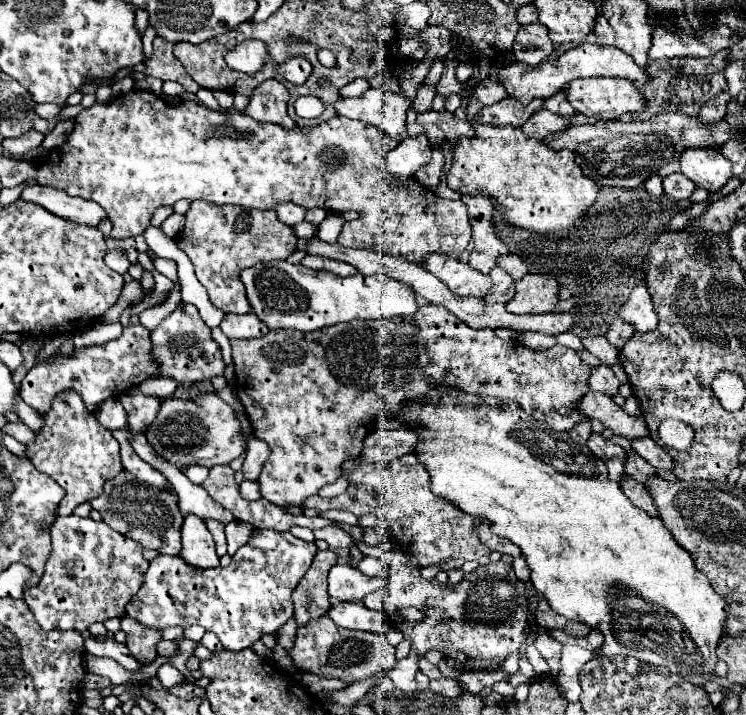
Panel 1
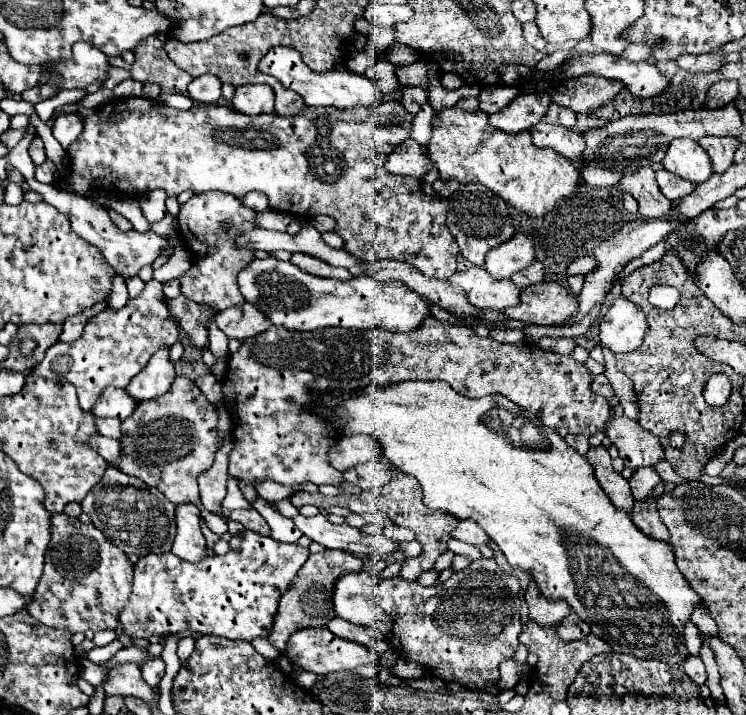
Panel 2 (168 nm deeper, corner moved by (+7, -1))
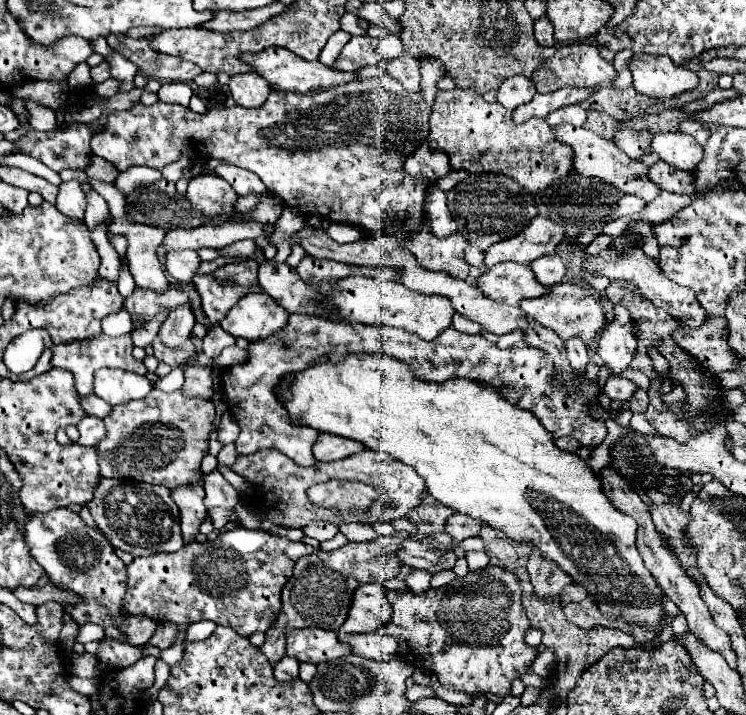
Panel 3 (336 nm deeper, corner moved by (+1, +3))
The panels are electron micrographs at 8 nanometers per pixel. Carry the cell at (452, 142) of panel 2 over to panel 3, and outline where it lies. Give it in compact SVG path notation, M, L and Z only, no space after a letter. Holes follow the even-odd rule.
M450 89L438 91L432 103L430 113L430 135L428 135L430 149L440 149L448 153L452 169L466 169L468 173L502 173L516 179L524 189L536 193L546 189L556 179L562 179L572 169L572 149L570 145L558 141L554 137L554 129L544 121L532 117L522 125L514 125L512 111L498 103L486 103L474 89Z

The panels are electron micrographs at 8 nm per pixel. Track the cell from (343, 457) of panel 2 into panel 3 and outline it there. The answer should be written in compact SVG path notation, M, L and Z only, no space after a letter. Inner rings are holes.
M318 433L318 439L314 443L314 459L316 461L338 461L342 457L350 457L358 451L362 451L366 447L362 447L362 443L358 441L350 441L344 437L334 437L330 433Z

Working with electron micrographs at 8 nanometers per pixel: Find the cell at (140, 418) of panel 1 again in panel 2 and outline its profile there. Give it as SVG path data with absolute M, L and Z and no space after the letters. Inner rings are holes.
M164 347L156 351L150 363L130 381L130 385L126 387L126 393L132 399L136 399L136 403L148 401L168 393L174 379L176 379L174 365L168 361L168 349Z

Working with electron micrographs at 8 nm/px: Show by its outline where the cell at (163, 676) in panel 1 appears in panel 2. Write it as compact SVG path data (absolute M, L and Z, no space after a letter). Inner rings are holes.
M156 657L154 661L150 661L150 663L146 663L142 667L142 677L150 687L158 687L164 673L166 673L166 665L164 665L164 661L160 657Z

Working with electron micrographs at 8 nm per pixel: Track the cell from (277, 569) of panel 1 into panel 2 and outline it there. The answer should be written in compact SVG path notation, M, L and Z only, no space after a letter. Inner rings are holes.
M248 529L230 539L230 551L224 557L210 555L200 563L188 563L174 553L148 553L136 563L134 587L120 613L120 623L134 639L170 635L186 629L232 641L268 637L278 601L308 555L308 547L282 543Z

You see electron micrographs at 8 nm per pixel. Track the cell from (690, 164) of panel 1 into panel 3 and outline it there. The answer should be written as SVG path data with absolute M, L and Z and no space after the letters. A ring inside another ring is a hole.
M656 133L652 141L652 151L660 155L662 161L674 165L676 169L694 171L702 161L702 147L694 137L684 133Z

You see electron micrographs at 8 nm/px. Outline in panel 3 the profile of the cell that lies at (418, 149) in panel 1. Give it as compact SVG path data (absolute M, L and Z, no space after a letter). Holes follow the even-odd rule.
M420 145L404 163L408 175L422 175L430 181L438 181L450 173L450 161L446 153L432 151L428 145Z

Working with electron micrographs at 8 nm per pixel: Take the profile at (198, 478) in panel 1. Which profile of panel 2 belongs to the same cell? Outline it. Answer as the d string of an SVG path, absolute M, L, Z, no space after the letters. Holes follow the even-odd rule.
M232 431L226 433L222 443L222 455L216 455L216 461L212 469L200 473L198 477L198 489L200 489L200 501L202 507L210 513L220 513L220 503L226 497L226 479L228 479L228 453L232 453L234 441Z

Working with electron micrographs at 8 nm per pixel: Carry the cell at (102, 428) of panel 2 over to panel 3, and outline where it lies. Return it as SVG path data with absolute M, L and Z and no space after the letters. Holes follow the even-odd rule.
M86 395L86 397L80 397L80 407L88 413L88 415L96 415L100 419L106 417L106 413L110 413L110 405L106 401L102 401L100 397L94 397L94 395Z

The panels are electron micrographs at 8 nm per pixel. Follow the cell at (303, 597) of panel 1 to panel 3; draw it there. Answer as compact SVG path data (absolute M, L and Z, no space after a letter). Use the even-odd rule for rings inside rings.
M394 531L388 537L380 537L368 543L346 543L336 551L314 551L312 555L300 557L294 565L294 575L288 579L282 589L282 611L278 613L274 625L266 631L266 641L262 643L262 653L268 663L274 667L286 653L286 633L302 627L320 627L338 631L348 617L348 609L352 605L352 595L362 583L384 583L398 575L402 561L398 559L398 551L402 549L402 541L410 539L410 533Z

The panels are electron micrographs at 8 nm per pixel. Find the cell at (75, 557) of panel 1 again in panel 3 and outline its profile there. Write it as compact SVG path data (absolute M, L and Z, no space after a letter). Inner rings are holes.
M52 509L48 513L26 515L24 539L32 557L50 575L50 581L78 593L84 601L64 609L78 625L98 623L102 627L122 621L122 599L126 593L126 565L116 557L106 535L82 523L70 509Z

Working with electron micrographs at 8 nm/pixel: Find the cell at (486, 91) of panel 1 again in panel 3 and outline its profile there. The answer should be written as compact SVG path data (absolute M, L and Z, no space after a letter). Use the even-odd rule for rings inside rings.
M520 75L518 77L510 77L498 89L498 103L504 105L506 109L514 111L516 107L520 107L524 103L530 103L534 93L536 93L536 89L534 89L532 79L520 77Z

